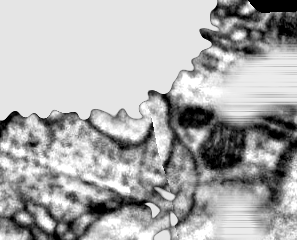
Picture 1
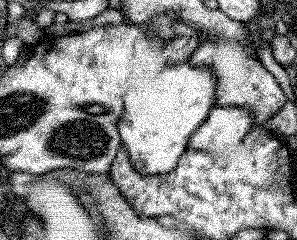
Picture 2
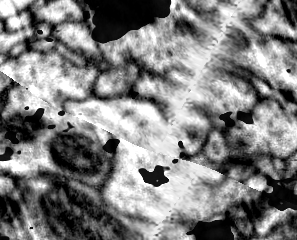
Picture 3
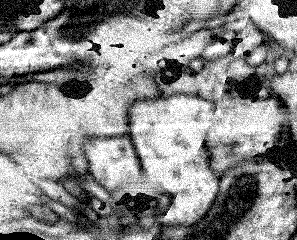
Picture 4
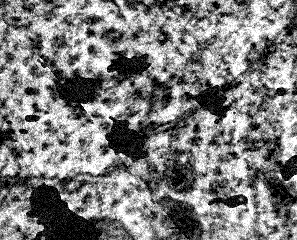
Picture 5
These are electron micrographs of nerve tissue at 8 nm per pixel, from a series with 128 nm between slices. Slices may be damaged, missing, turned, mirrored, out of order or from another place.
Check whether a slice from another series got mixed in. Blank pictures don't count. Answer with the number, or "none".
5

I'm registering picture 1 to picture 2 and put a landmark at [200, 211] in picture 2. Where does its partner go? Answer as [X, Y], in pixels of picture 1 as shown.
[86, 190]

